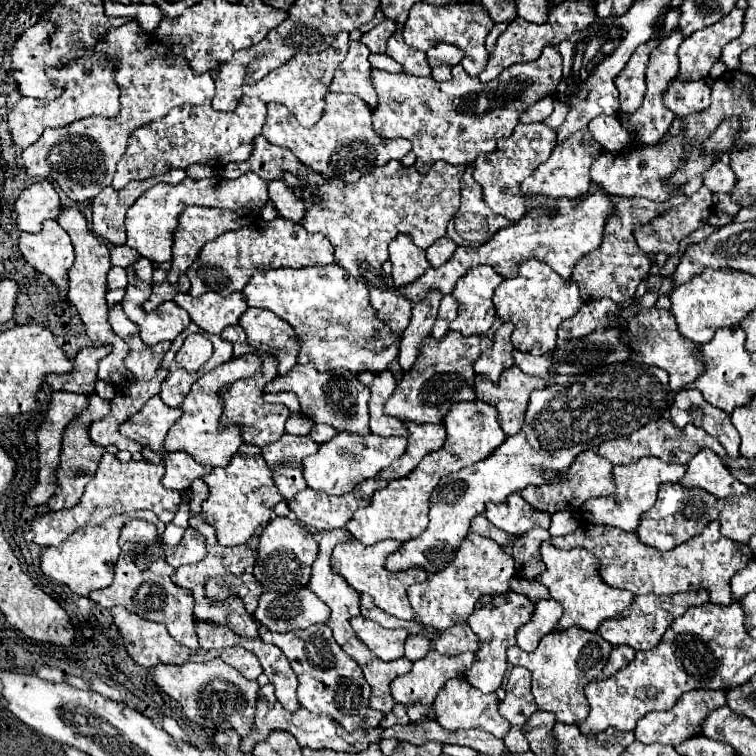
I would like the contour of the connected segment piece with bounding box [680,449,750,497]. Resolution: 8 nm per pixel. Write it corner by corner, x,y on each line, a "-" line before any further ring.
710,449
696,453
688,461
688,469
686,475
680,479
680,485
700,487
716,497
736,497
750,491
748,485
740,483
736,477
730,475
730,471
720,463
718,455

